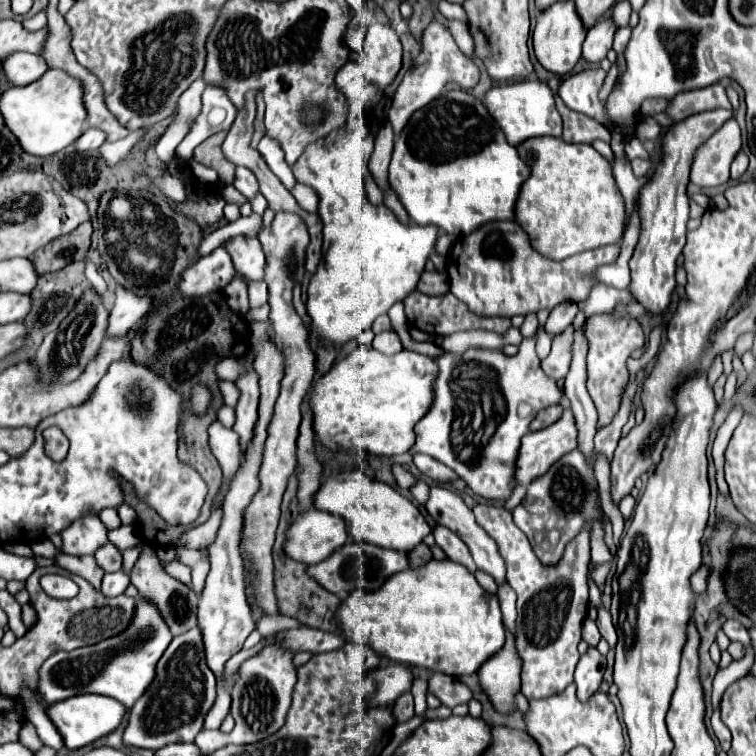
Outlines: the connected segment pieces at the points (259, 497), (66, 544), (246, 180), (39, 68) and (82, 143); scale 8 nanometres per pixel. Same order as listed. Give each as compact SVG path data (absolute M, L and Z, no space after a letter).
M275 215L273 223L259 233L259 243L263 247L267 267L265 267L265 283L269 285L269 319L273 323L275 331L275 343L281 349L285 357L285 371L281 379L281 393L275 403L275 413L267 429L267 441L265 441L265 453L263 453L263 465L259 471L261 489L253 497L251 505L245 511L245 539L241 543L241 551L251 559L251 565L255 567L255 591L257 591L257 603L267 615L277 615L277 601L273 599L273 559L271 559L271 547L275 541L275 529L279 523L279 505L281 497L285 493L287 481L295 471L297 459L295 459L295 441L299 435L299 423L301 423L301 403L305 395L311 389L311 383L315 379L315 353L307 341L307 329L303 325L303 319L297 315L293 301L291 301L291 287L295 281L303 281L305 275L305 247L309 243L309 233L305 231L305 223L297 219L297 215Z
M85 513L77 521L73 521L67 529L63 529L59 535L63 539L61 547L63 553L93 553L97 551L97 547L109 541L105 525L95 513L89 515Z
M237 167L235 169L235 181L233 181L235 189L245 195L247 199L253 199L257 193L259 193L259 183L257 183L257 177L251 169L247 167Z
M13 53L3 59L3 71L11 85L29 85L47 71L47 63L41 59L41 55Z
M85 129L81 133L81 137L75 141L75 149L79 153L85 153L85 151L93 151L97 149L101 143L105 141L105 133L101 129Z

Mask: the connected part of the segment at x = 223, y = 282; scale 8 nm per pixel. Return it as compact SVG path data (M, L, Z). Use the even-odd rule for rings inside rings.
M217 247L211 255L197 259L181 273L177 291L185 297L203 297L213 291L223 291L235 273L225 247Z

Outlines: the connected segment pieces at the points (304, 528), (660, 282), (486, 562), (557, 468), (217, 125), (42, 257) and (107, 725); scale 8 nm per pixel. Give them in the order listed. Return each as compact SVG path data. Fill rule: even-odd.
M309 509L299 513L285 531L283 551L293 561L311 565L327 559L347 539L349 533L341 517Z
M713 109L705 113L689 115L683 121L673 123L661 141L663 159L657 165L653 177L639 189L637 193L637 211L641 219L641 233L635 245L633 257L629 261L631 267L631 283L629 293L633 299L645 307L647 315L663 315L671 301L671 291L675 289L675 269L677 257L681 255L687 221L689 221L689 199L687 199L687 183L689 183L689 169L693 163L693 155L701 143L705 143L727 119L733 117L733 111Z
M431 487L431 497L427 501L427 511L437 521L437 525L443 525L443 527L451 529L469 547L477 569L491 575L497 585L507 583L507 579L505 579L505 561L503 561L503 557L499 553L497 543L493 543L493 539L485 533L485 529L477 525L477 521L473 519L473 511L463 503L463 499L457 493L453 493L453 491L445 489L445 487Z
M569 451L551 469L531 481L527 487L525 499L511 511L515 525L527 535L535 555L541 563L553 565L561 559L565 543L581 531L581 527L591 521L593 535L591 535L591 561L605 563L611 561L613 555L609 553L607 545L603 543L603 523L601 523L601 509L597 507L597 491L595 491L595 475L593 475L593 461L587 463L579 451Z
M205 87L201 115L197 117L191 133L181 141L177 149L181 159L187 159L193 153L193 149L207 137L219 131L229 131L235 121L235 115L237 111L233 103L229 103L229 97L225 95L225 91L221 91L221 87Z
M91 221L77 227L77 231L71 231L69 235L61 235L47 243L45 247L37 249L31 257L35 265L37 275L45 275L51 271L59 271L67 267L69 263L83 261L85 253L91 245Z
M75 695L65 701L57 701L57 703L49 705L49 709L45 713L51 719L51 723L57 727L59 735L63 737L65 747L79 749L79 747L85 747L85 745L97 741L99 737L111 733L115 727L119 727L123 721L123 715L125 715L125 707L105 695Z

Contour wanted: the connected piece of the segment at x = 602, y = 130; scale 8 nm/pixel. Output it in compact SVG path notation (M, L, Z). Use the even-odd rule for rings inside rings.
M555 95L555 103L557 103L557 111L563 119L563 139L569 143L587 143L591 145L595 139L603 139L609 143L611 133L607 131L605 125L601 125L599 121L577 113L569 107L565 107L565 103L559 99L559 95Z

